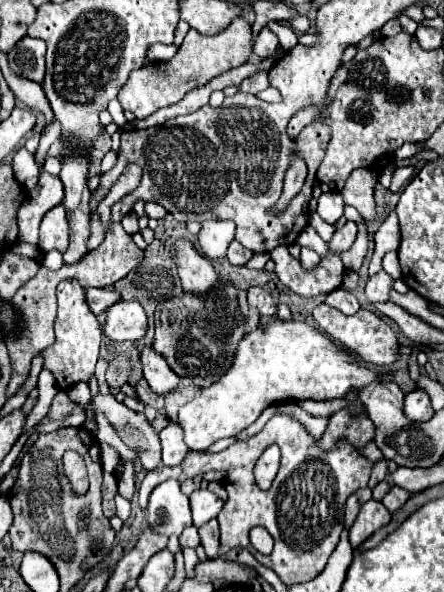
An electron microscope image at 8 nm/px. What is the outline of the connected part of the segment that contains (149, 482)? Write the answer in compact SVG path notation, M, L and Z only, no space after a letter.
M159 466L151 472L145 474L141 486L139 486L139 506L145 510L148 505L149 496L153 492L153 488L161 482L165 482L167 478L181 478L181 466L175 468L167 468L167 466Z

